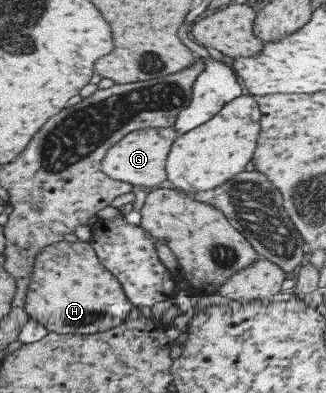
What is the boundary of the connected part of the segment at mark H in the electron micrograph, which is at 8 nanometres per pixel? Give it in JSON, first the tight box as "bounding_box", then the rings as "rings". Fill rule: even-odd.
{"bounding_box":[24,241,134,335],"rings":[[[88,241],[61,242],[42,249],[33,260],[25,296],[24,311],[29,318],[42,324],[48,332],[85,335],[103,332],[121,325],[134,304],[123,294],[119,281],[98,261]]]}

